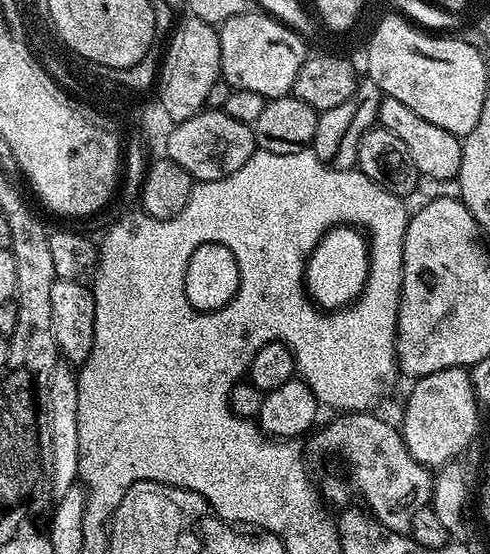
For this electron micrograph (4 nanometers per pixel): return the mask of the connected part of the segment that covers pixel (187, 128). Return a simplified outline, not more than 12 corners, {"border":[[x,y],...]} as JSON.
{"border":[[225,110],[177,123],[167,158],[198,182],[232,176],[256,149]]}

